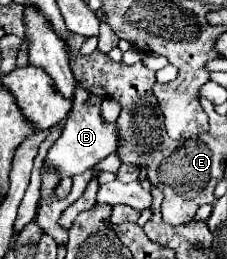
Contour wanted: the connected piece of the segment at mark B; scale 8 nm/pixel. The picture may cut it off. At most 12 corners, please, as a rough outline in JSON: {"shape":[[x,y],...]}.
{"shape":[[76,80],[74,106],[44,166],[82,174],[120,146],[116,122]]}

